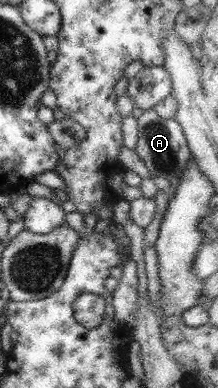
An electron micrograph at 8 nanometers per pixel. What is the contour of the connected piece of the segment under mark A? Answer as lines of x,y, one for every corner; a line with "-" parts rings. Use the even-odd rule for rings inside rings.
154,109
142,111
142,114
137,118
137,144
134,149
148,169
150,178
156,176
166,179
172,176
178,177
184,172
184,166
191,158
178,122
173,118
168,120
160,118

